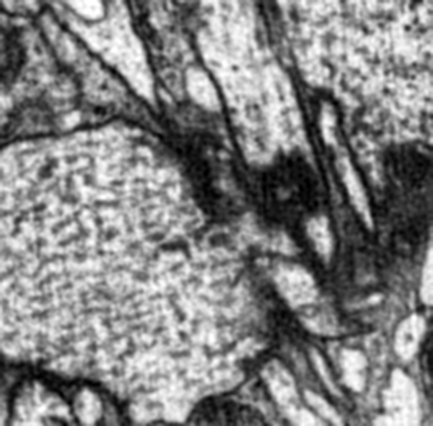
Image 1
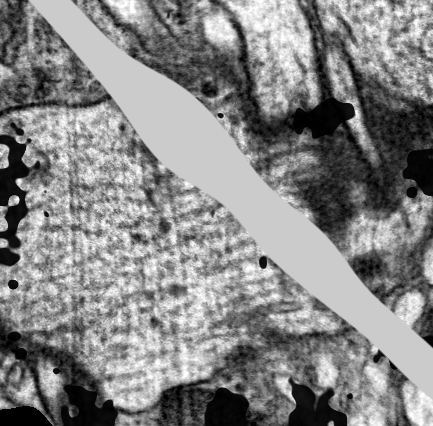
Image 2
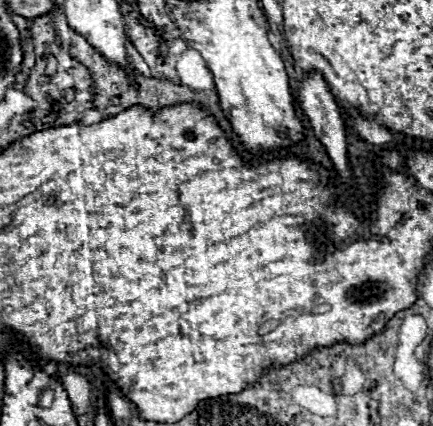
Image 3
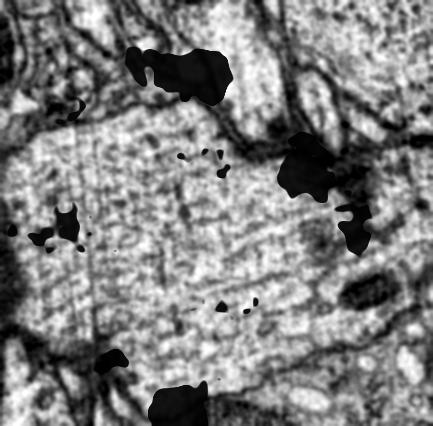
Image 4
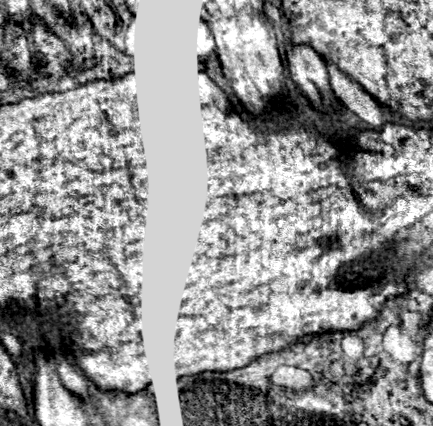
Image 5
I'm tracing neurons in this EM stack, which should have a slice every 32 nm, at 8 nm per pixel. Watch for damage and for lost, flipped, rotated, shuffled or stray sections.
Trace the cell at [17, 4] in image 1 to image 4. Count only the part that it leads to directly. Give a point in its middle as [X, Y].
[30, 3]

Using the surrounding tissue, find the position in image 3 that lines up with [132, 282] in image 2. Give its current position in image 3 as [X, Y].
[156, 297]

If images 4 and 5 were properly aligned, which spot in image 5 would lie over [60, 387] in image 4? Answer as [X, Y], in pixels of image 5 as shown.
[8, 360]

